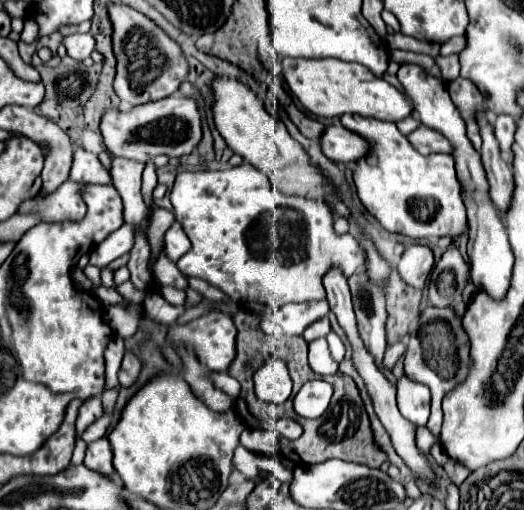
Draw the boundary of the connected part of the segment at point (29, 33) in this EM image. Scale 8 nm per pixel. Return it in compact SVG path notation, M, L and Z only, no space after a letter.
M26 18L26 20L24 20L24 30L22 30L20 38L30 44L36 36L38 36L38 24L36 24L32 18Z

